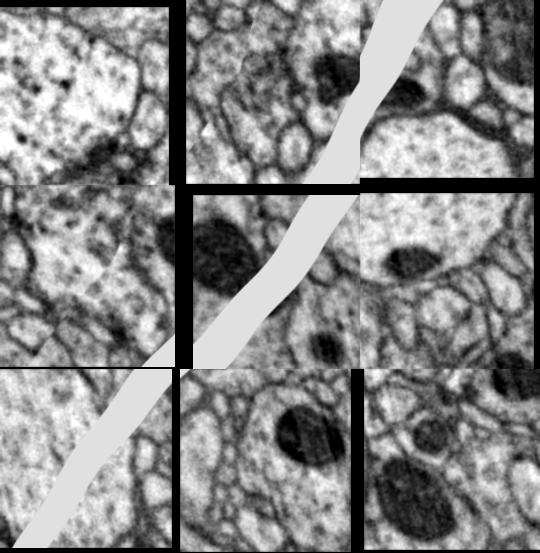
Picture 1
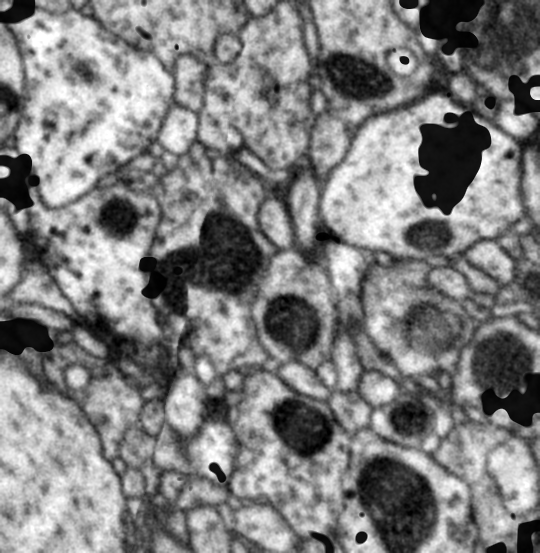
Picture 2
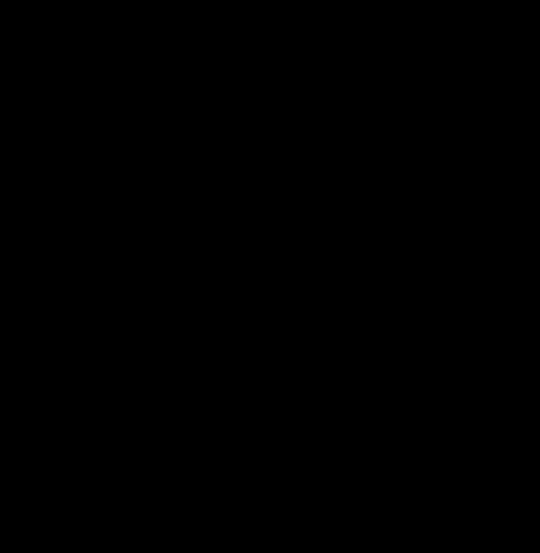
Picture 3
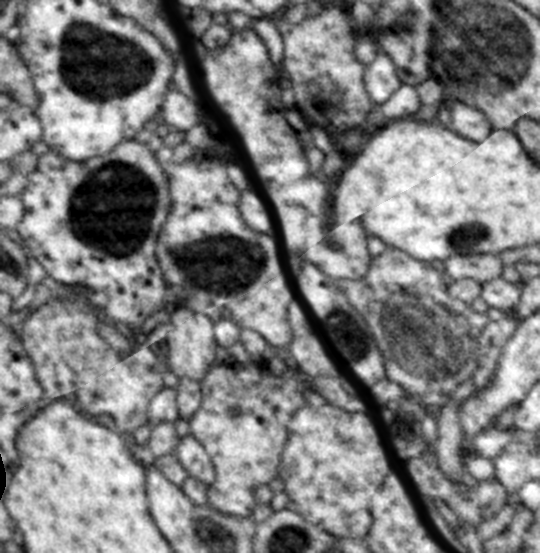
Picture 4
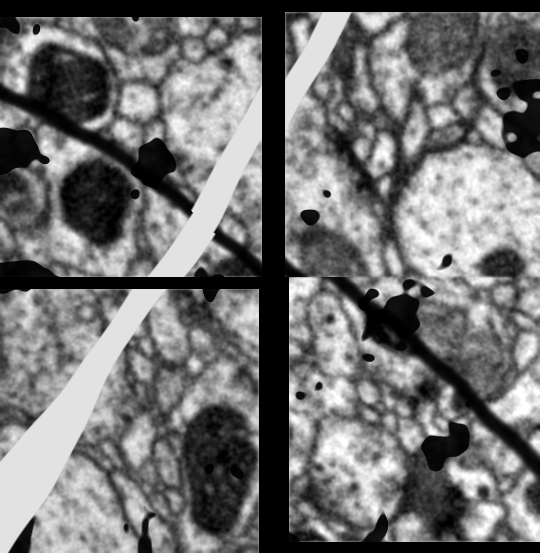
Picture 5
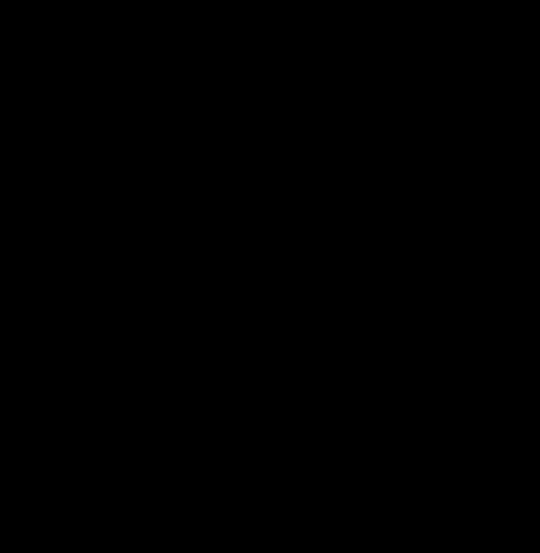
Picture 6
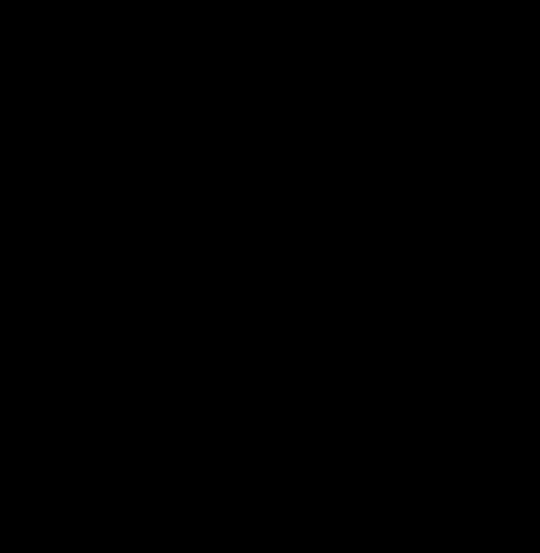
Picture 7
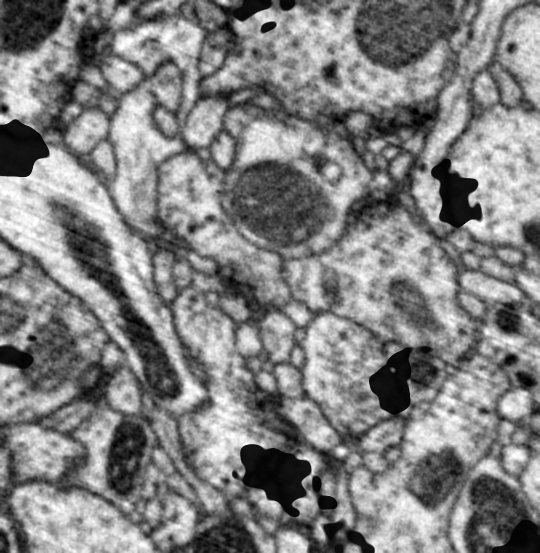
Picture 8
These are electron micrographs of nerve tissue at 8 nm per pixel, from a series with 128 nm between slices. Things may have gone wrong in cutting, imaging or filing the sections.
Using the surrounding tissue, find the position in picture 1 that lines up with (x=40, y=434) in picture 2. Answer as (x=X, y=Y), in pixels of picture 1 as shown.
(x=31, y=392)

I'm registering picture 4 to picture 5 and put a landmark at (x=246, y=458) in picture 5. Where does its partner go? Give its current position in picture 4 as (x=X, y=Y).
(x=262, y=431)

